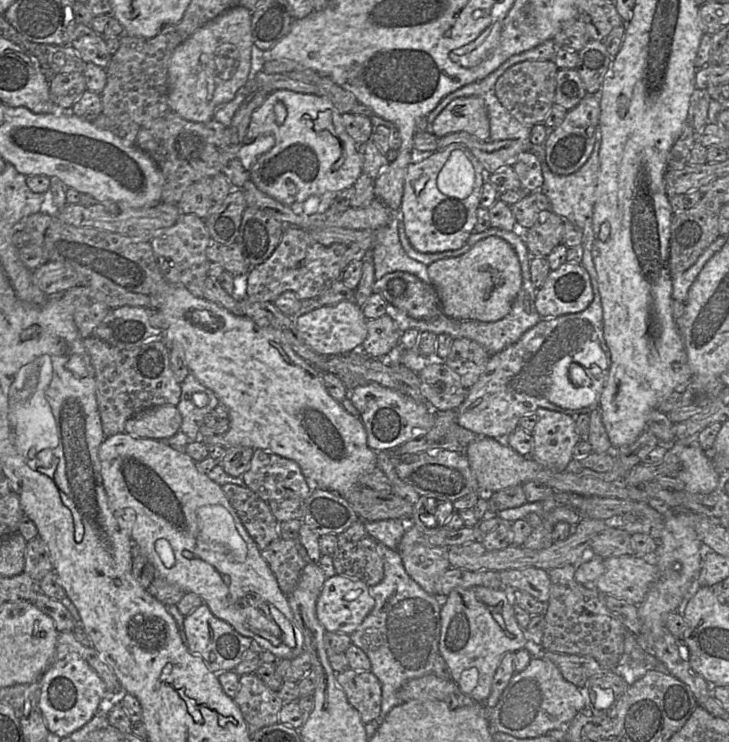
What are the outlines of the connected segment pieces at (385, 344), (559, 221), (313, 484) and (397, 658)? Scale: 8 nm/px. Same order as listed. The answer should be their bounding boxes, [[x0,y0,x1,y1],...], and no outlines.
[[360,314,402,358],[524,212,563,257],[146,282,377,500],[350,542,441,725]]

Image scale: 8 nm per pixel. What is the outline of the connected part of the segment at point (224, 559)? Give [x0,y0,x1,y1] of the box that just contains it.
[98,432,305,659]

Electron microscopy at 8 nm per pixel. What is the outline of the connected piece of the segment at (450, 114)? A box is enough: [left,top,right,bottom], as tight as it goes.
[432,96,490,141]

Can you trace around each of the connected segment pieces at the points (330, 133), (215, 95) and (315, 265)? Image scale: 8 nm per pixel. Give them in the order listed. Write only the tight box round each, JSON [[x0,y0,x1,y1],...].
[[241,89,363,213],[168,6,252,123],[247,225,348,302]]

